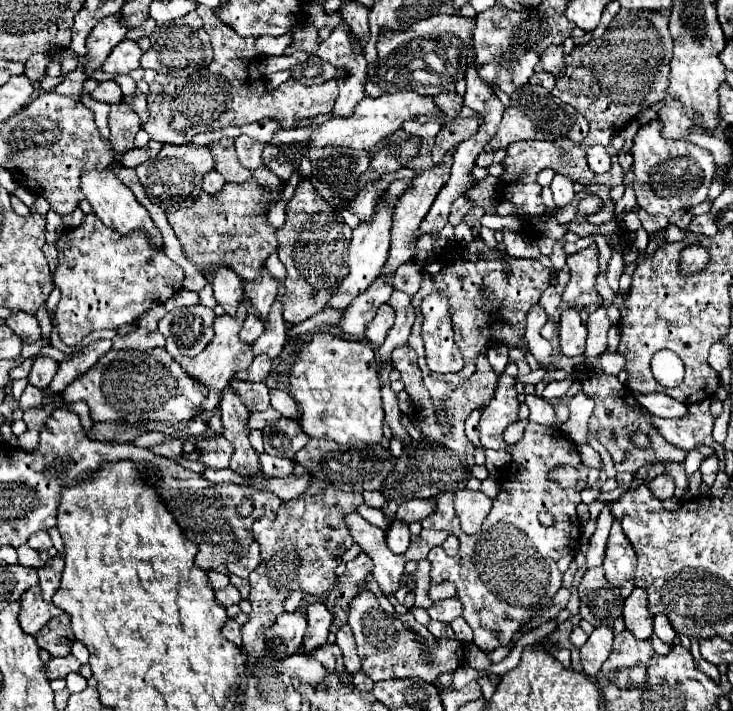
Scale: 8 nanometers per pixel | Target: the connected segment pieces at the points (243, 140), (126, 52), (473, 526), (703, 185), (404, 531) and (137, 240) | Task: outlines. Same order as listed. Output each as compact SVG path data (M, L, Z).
M240 135L234 139L234 147L236 147L236 153L238 153L238 161L240 165L244 165L246 169L254 171L256 167L262 165L262 149L264 149L264 143L258 143L254 139L250 139L248 135Z
M124 39L122 43L118 43L112 53L108 55L102 71L108 75L120 75L120 73L130 73L134 69L140 67L140 57L142 57L142 49L136 41Z
M462 489L462 491L456 491L454 505L456 505L456 515L460 519L462 531L468 535L474 535L480 531L484 517L488 517L492 499L488 499L482 491Z
M660 121L642 125L634 137L634 191L638 205L650 215L662 213L670 217L676 209L692 209L708 197L714 175L714 157L710 151L688 141L670 141L660 135Z
M394 521L386 533L386 545L390 547L392 553L402 555L408 547L410 547L410 533L408 533L408 525Z
M84 215L82 225L76 229L64 229L56 241L58 267L54 271L54 283L60 287L62 297L54 309L50 321L58 329L60 339L68 347L78 347L80 341L98 329L116 329L124 323L134 323L148 309L166 303L176 291L182 289L184 271L158 249L144 231L132 231L132 235L120 235L110 227L104 227L96 215Z

